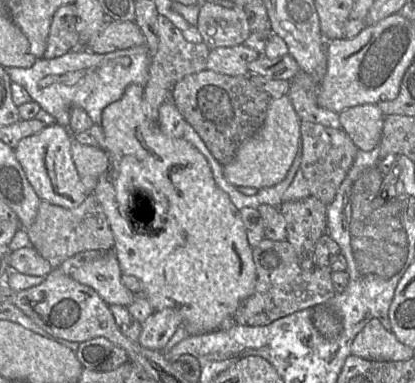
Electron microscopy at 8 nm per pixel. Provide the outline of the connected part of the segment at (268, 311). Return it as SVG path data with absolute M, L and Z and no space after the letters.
M264 238L253 248L252 257L256 268L256 285L251 296L242 301L234 314L239 325L265 326L297 311L327 304L336 294L329 268L314 267L304 270L298 264L294 248L287 241Z

